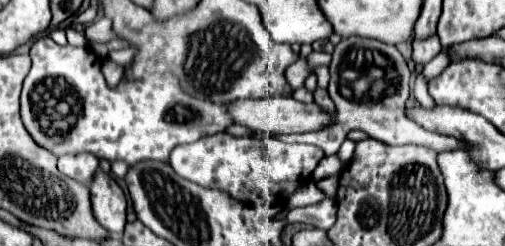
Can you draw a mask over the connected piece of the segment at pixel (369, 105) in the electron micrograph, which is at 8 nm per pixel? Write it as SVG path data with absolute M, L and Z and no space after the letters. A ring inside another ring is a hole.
M348 36L342 38L340 44L334 48L332 62L330 62L330 98L336 104L336 126L322 130L322 132L308 132L308 134L298 134L298 142L302 144L314 144L324 150L324 154L336 154L342 142L346 140L346 134L350 130L362 130L370 138L380 140L390 146L402 146L402 144L420 144L428 146L436 152L440 150L454 150L454 148L464 148L464 144L456 138L448 138L442 134L432 134L424 130L420 124L410 120L404 112L404 104L408 98L408 80L410 80L410 68L402 54L388 44L382 44L378 40L370 38L360 38L360 36ZM374 52L384 56L386 66L386 76L380 80L372 80L372 70L374 70Z

